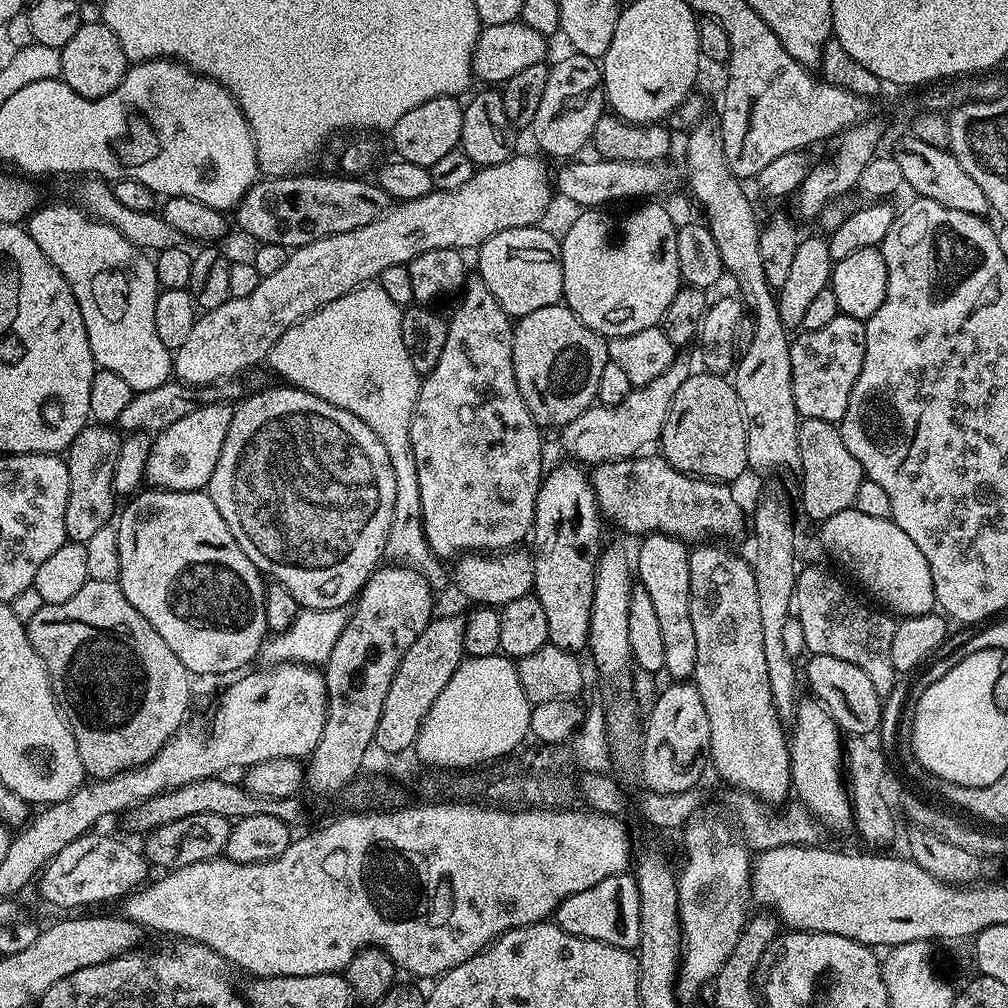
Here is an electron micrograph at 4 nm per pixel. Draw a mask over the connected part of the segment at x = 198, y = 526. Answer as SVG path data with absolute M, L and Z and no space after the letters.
M155 486L149 487L147 490L149 492L137 491L127 501L129 504L124 509L122 507L119 509L118 519L114 524L118 534L118 562L120 563L118 583L122 594L126 594L126 602L130 602L130 606L134 606L134 610L138 610L138 614L142 614L142 618L146 618L146 622L150 622L150 626L154 626L154 630L158 630L158 634L162 634L166 646L170 646L170 650L174 650L174 654L178 654L178 662L182 662L182 666L186 666L189 674L196 675L197 672L200 676L224 676L227 672L236 674L247 669L251 665L248 663L255 656L261 655L266 637L269 635L266 626L266 602L264 601L265 577L254 566L254 562L250 562L250 558L246 558L246 554L242 550L242 546L238 546L234 534L230 534L230 526L226 526L226 518L222 518L222 514L218 514L218 506L214 506L207 491L171 492Z

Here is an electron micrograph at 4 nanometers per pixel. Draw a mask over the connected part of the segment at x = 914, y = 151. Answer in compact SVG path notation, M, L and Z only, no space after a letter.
M905 134L896 144L894 155L898 167L902 170L905 185L913 188L917 197L925 200L936 200L942 206L950 206L950 210L966 210L966 214L987 217L990 209L986 194L982 194L978 182L962 170L958 158L954 158L948 148L929 146L916 136Z

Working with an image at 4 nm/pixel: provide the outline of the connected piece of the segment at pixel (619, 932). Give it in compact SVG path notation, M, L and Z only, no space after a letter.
M632 874L602 878L590 890L578 890L560 903L554 913L554 923L566 934L597 940L615 948L636 950L640 947L640 914L638 912L638 886Z

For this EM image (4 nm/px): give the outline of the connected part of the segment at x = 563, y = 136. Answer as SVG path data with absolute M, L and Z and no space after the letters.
M567 55L549 67L546 90L542 93L542 103L538 105L538 114L534 114L530 129L530 135L536 139L537 146L541 148L539 151L545 157L579 157L583 153L580 151L589 147L598 118L606 112L601 65L589 56Z

